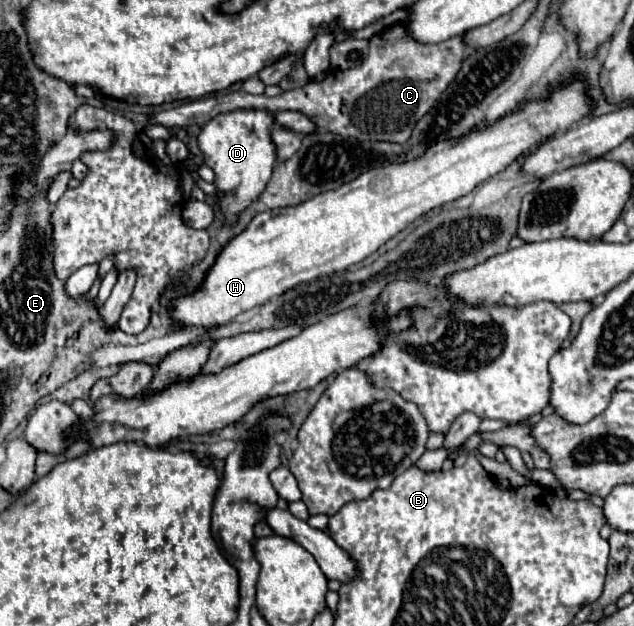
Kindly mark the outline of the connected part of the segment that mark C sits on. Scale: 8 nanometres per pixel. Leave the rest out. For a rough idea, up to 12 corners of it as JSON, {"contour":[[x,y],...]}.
{"contour":[[395,23],[367,59],[279,97],[219,93],[147,125],[233,109],[301,111],[319,129],[405,143],[457,77],[465,35]]}

